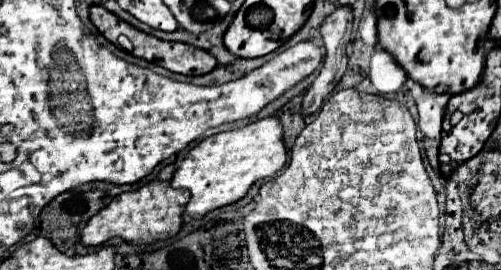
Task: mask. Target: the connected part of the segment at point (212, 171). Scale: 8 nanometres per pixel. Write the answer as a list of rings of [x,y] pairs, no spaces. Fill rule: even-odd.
[[[268,116],[256,124],[248,124],[238,130],[220,132],[198,142],[186,158],[178,164],[170,184],[174,188],[190,190],[190,202],[184,214],[200,220],[216,208],[230,206],[242,200],[254,182],[274,176],[286,164],[286,148],[282,140],[282,126],[278,118]]]

